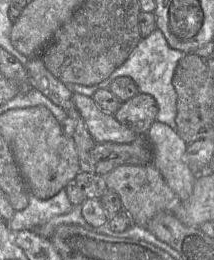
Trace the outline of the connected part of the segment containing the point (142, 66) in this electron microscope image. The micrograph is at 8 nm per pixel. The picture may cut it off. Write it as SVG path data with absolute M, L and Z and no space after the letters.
M156 28L149 36L140 40L129 58L113 71L107 79L92 86L74 84L70 86L70 90L72 93L92 97L97 90L109 88L111 82L117 77L128 76L137 84L140 93L151 95L157 102L158 113L156 120L176 130L177 94L172 84L172 78L179 60L185 55L182 51L171 48L162 31Z

